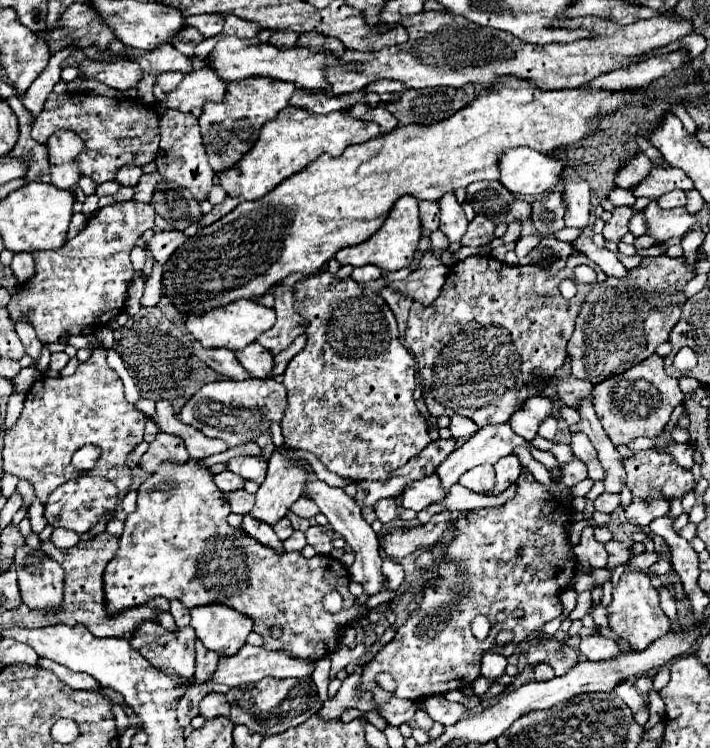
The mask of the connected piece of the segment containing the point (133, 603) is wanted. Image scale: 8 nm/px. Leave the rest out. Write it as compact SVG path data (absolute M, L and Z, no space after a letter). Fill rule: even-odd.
M187 461L185 465L159 465L159 469L139 487L137 509L127 515L117 555L105 569L103 591L107 613L115 615L123 609L139 607L155 597L177 599L187 609L209 603L225 603L253 619L253 631L263 637L265 649L289 651L295 657L309 661L331 655L339 645L341 629L349 625L349 619L369 613L363 605L353 603L353 595L347 589L347 569L329 555L315 555L311 559L305 559L301 553L277 555L273 549L257 543L249 535L237 533L233 527L229 527L227 516L230 513L230 505L221 499L221 491L215 487L213 475L207 467L201 467L197 461ZM333 589L343 595L343 609L339 613L327 613L321 605L323 595ZM273 625L283 629L281 639L269 637L269 627Z

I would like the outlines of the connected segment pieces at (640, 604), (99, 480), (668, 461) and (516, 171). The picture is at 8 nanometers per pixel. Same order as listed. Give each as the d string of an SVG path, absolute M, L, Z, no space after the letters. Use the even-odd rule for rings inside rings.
M629 569L621 575L617 587L613 589L613 601L607 605L607 617L609 617L609 627L621 639L625 639L635 651L647 649L653 641L671 631L671 621L659 605L657 589L651 587L649 575L637 569Z
M85 475L85 477L71 479L65 485L57 487L55 493L51 493L51 497L47 499L43 517L53 527L67 527L67 529L73 529L77 533L87 533L107 513L115 511L117 503L119 503L119 491L115 489L115 485L111 485L111 481L107 481L103 477L89 477L89 475Z
M657 449L635 453L623 461L623 467L633 497L647 497L653 489L659 489L669 501L673 501L693 489L693 473L681 469L671 457L667 457L667 453Z
M519 147L509 149L499 157L499 181L513 195L545 193L555 187L561 179L563 165L559 159L547 157L545 153Z

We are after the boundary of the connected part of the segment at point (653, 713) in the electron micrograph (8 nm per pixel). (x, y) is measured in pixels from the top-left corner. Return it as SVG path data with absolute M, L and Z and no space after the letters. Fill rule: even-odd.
M655 691L649 692L649 720L644 726L644 730L649 730L662 720L663 714L665 714L665 704L661 699L659 693Z

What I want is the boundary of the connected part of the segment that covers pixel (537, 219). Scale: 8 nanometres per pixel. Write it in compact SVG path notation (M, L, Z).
M545 193L531 207L533 207L531 221L543 237L565 227L565 223L563 223L565 209L563 209L563 201L561 201L561 193Z

